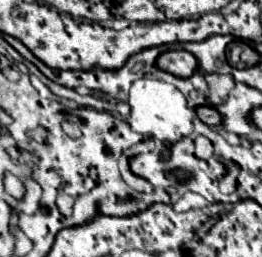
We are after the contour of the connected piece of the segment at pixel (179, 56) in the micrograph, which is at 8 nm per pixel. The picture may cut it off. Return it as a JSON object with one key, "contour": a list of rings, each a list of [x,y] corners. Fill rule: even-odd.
{"contour":[[[169,50],[159,54],[155,66],[179,78],[189,78],[189,74],[193,74],[193,70],[197,68],[197,60],[187,50]]]}

